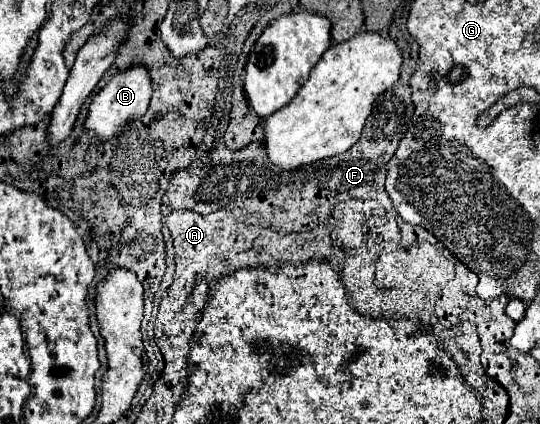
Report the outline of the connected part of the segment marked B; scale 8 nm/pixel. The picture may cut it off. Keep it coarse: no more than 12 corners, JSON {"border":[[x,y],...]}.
{"border":[[145,65],[115,73],[93,97],[85,129],[113,137],[145,115]]}

